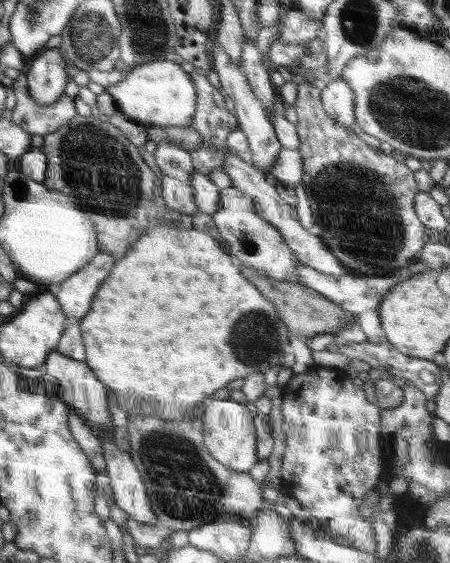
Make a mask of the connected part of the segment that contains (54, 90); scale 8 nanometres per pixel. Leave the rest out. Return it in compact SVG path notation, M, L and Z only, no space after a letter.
M59 48L47 49L36 59L29 60L26 81L28 95L35 104L49 106L59 100L69 82L65 72L67 65L70 63Z

